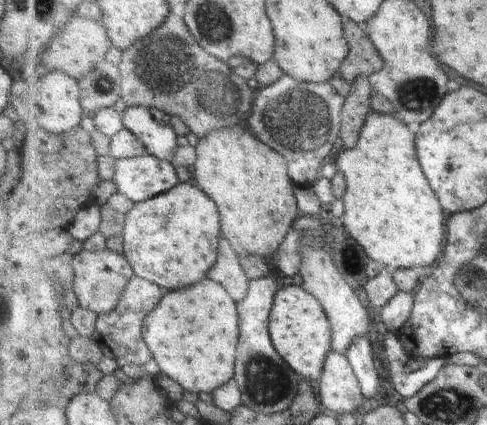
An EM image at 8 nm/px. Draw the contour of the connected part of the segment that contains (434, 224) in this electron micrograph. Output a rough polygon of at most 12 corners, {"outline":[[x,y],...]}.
{"outline":[[373,111],[327,216],[386,267],[443,254],[445,210],[399,116]]}

